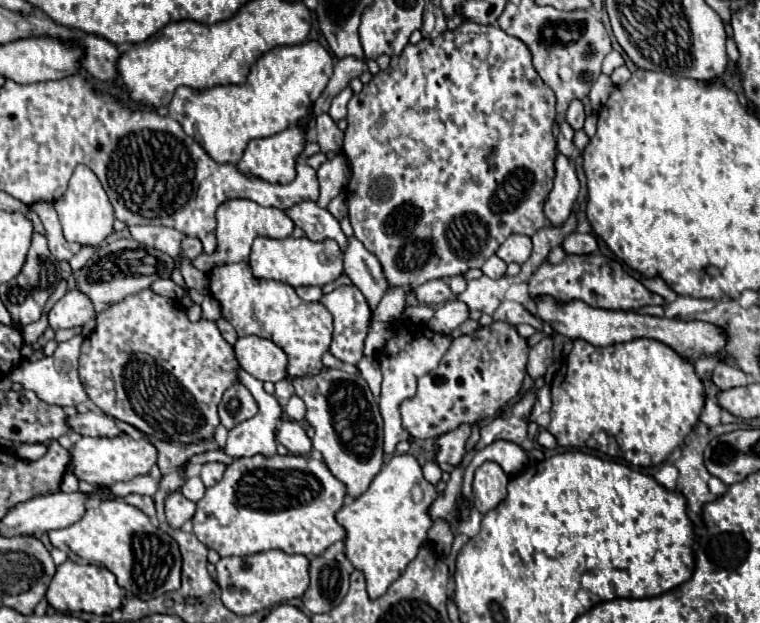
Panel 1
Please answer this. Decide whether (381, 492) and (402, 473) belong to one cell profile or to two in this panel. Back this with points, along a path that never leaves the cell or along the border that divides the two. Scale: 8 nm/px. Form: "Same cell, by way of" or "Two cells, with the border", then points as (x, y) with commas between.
Same cell, by way of (380, 491)

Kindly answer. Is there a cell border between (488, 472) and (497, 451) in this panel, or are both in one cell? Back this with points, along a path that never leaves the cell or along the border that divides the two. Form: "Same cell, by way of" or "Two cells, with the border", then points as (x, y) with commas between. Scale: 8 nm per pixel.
Two cells, with the border (472, 498), (474, 474), (483, 463), (487, 461), (498, 463), (501, 469), (508, 475), (508, 478), (510, 478)

